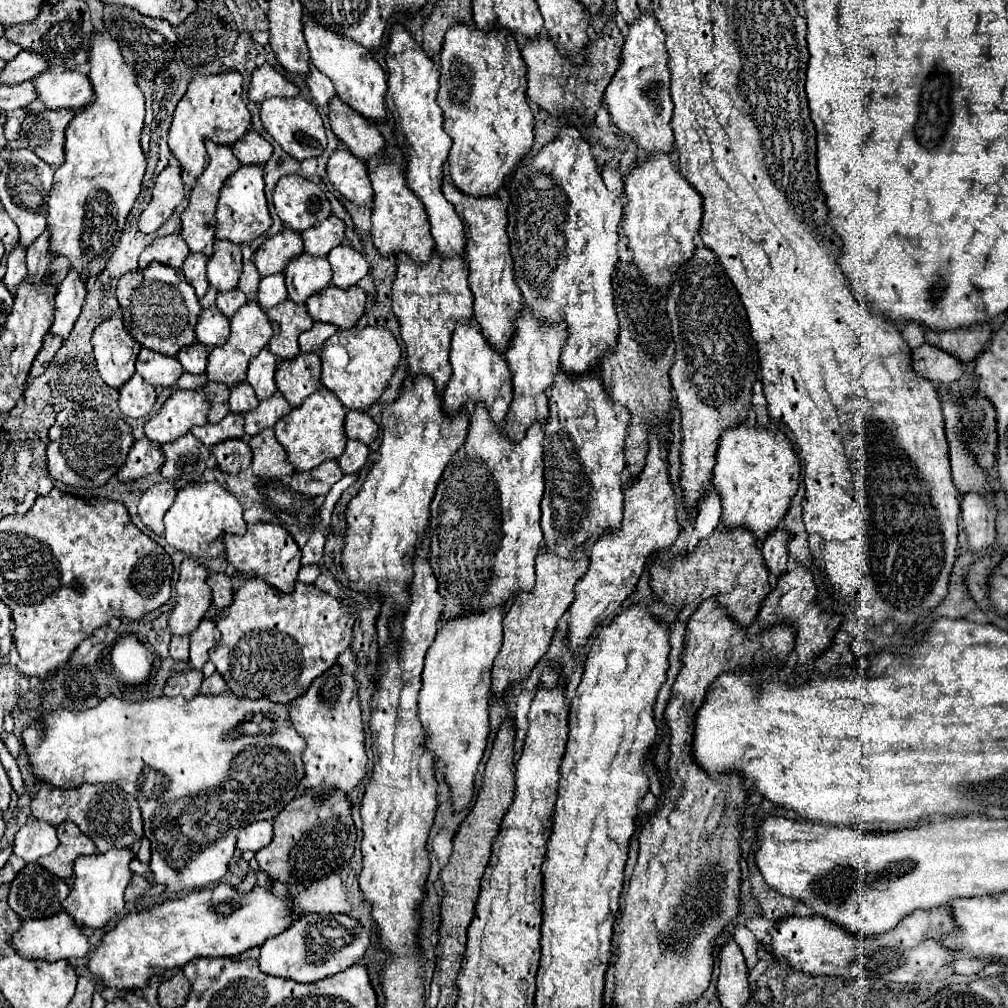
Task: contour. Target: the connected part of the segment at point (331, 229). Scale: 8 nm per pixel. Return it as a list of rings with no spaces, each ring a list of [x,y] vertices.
[[[330,215],[320,225],[306,229],[302,233],[302,239],[304,239],[304,249],[308,255],[326,257],[330,249],[338,247],[344,241],[344,221],[338,219],[336,215]]]

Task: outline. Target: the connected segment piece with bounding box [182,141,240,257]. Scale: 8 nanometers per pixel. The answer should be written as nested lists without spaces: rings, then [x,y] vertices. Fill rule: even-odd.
[[[206,141],[206,151],[210,157],[208,167],[204,169],[204,173],[200,175],[200,179],[196,181],[190,199],[188,199],[188,207],[182,213],[182,239],[188,243],[188,249],[192,253],[204,253],[204,255],[212,255],[214,253],[214,241],[216,241],[216,203],[218,203],[218,193],[224,185],[224,181],[236,173],[240,169],[240,161],[234,157],[232,149],[226,145],[214,145],[212,141]]]

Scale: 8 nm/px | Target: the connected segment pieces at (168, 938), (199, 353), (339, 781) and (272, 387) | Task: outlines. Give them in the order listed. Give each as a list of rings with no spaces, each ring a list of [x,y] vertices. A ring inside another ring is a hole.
[[[220,883],[214,889],[188,893],[180,899],[164,901],[162,905],[154,905],[146,911],[124,915],[114,929],[110,929],[100,945],[88,957],[88,971],[102,981],[108,989],[134,989],[144,987],[152,975],[162,975],[166,969],[184,967],[188,961],[196,957],[234,957],[252,947],[260,947],[268,937],[282,933],[292,925],[292,911],[288,897],[276,897],[264,887],[256,887],[254,891],[240,895],[234,887]]]
[[[194,341],[192,345],[184,347],[184,349],[178,353],[178,361],[182,363],[182,367],[184,367],[188,373],[198,375],[198,373],[204,373],[204,371],[206,371],[208,353],[210,353],[210,349],[208,349],[206,345],[202,345],[200,341]]]
[[[334,665],[316,677],[304,695],[296,697],[296,701],[290,703],[288,715],[298,735],[306,741],[306,749],[302,753],[304,777],[300,781],[304,789],[318,793],[320,797],[326,797],[334,789],[340,789],[344,793],[356,789],[366,777],[368,757],[364,749],[362,711],[352,673],[340,665]]]
[[[268,349],[260,351],[256,357],[252,357],[246,373],[246,381],[252,385],[258,401],[268,399],[276,393],[276,383],[274,383],[274,373],[278,367],[278,359],[268,353]]]

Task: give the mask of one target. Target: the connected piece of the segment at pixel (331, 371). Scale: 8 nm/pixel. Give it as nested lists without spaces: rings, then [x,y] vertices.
[[[354,327],[350,331],[338,331],[332,335],[320,351],[322,375],[320,381],[330,389],[346,409],[368,411],[388,387],[400,361],[400,347],[394,335],[382,327]]]

